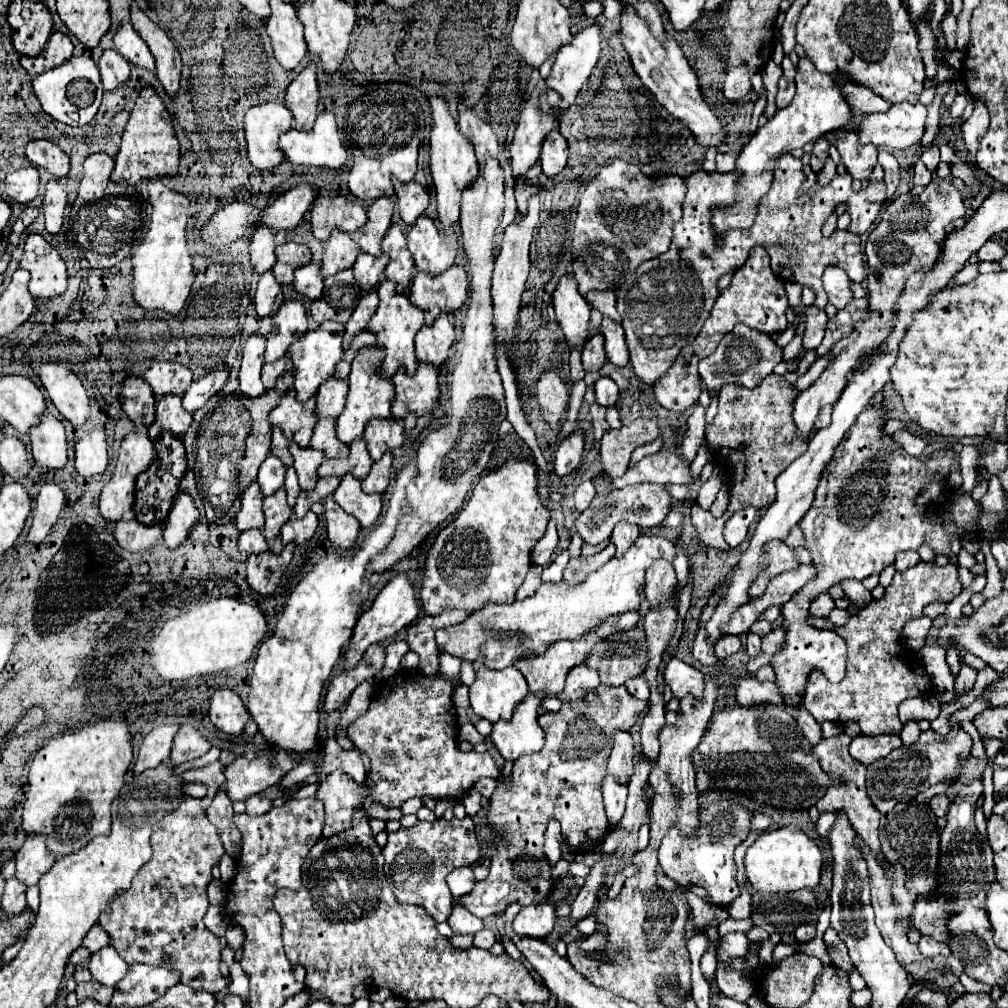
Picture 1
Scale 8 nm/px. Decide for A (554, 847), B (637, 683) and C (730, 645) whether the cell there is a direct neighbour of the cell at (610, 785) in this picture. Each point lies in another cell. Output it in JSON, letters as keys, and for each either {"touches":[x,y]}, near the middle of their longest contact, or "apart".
{"A":"apart","B":"apart","C":"apart"}

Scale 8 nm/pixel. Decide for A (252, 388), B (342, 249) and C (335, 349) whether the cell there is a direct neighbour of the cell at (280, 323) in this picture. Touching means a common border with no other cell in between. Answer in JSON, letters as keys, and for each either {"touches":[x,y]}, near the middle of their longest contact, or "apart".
{"A":{"touches":[265,344]},"B":"apart","C":{"touches":[295,339]}}

